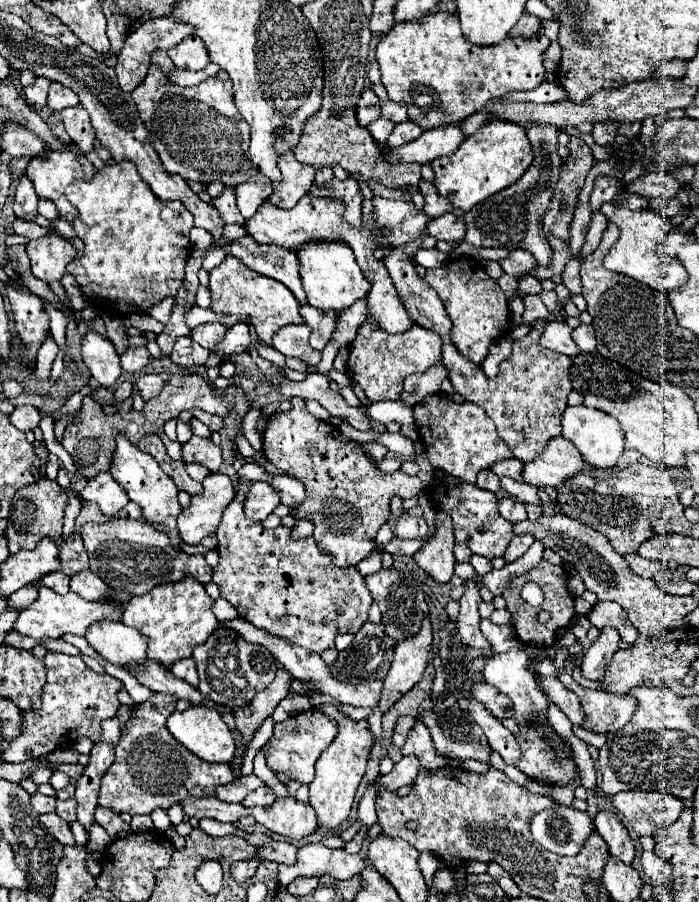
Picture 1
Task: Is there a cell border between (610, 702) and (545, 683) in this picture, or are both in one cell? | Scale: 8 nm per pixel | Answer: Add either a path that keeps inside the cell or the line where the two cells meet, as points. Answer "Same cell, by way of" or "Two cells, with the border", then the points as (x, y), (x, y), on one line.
Two cells, with the border (557, 675), (562, 684), (572, 690), (572, 692), (575, 692), (576, 696), (580, 699), (587, 718), (586, 728)

